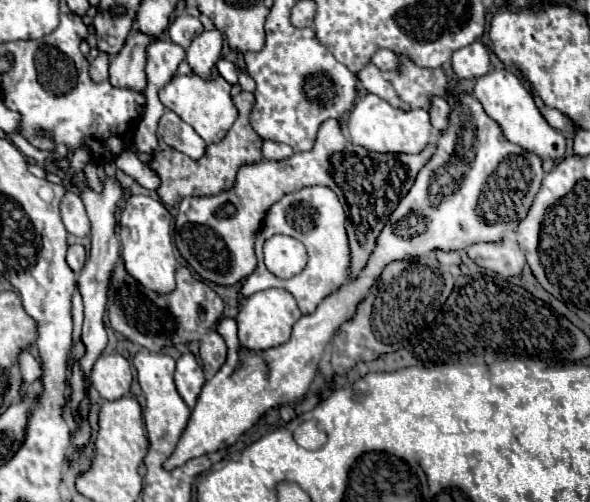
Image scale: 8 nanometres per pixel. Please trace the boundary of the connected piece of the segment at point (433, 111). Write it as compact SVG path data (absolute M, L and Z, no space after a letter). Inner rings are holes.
M434 98L432 108L430 108L430 120L436 132L444 132L448 128L448 116L450 116L450 106L444 98Z

